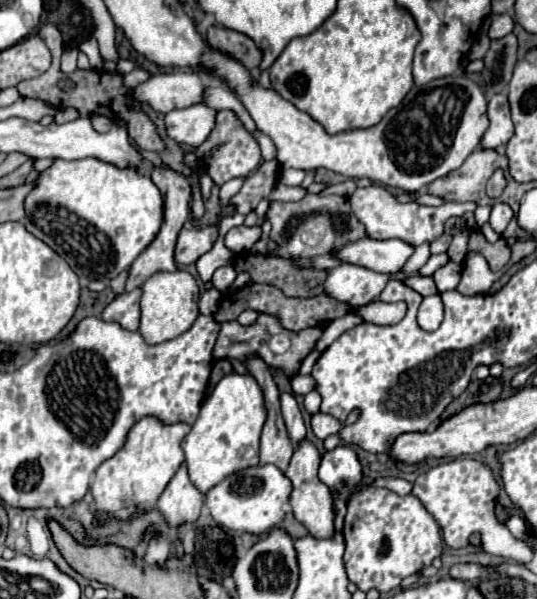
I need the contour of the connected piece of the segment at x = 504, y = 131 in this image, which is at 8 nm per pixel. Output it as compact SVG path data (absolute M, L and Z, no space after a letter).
M496 93L488 101L490 127L482 137L484 149L498 149L510 141L514 135L514 123L510 121L510 103L506 93Z

